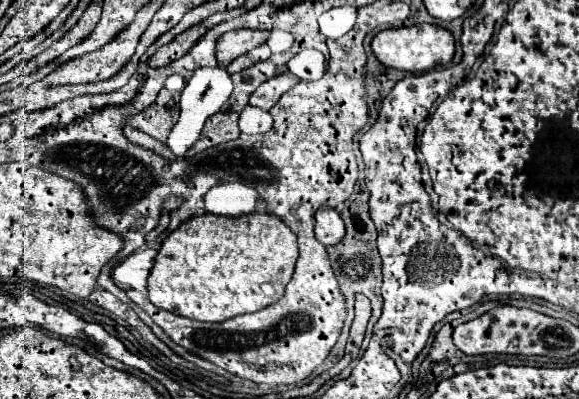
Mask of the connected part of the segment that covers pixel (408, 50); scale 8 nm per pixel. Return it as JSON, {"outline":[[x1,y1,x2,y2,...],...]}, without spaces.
{"outline":[[421,23,421,25,413,25,413,27,387,29,387,31,377,33,371,41,371,49,373,49,375,57,385,67,411,71,411,73,421,73,421,71,429,71,429,69,447,65,453,59,453,53,455,53,455,39,443,27]]}

